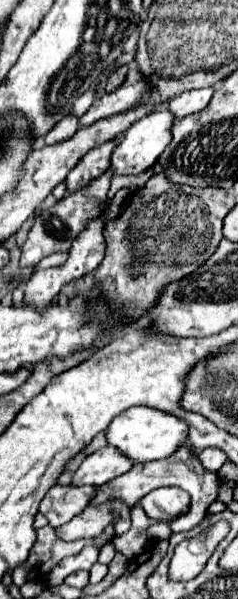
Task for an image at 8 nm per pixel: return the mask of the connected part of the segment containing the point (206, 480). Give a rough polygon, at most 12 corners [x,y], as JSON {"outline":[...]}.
{"outline":[[190,445],[162,461],[136,463],[98,485],[90,505],[134,509],[158,487],[180,487],[194,501],[196,527],[218,499],[220,475]]}

